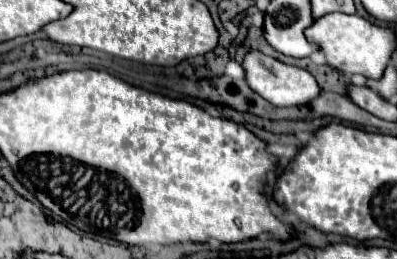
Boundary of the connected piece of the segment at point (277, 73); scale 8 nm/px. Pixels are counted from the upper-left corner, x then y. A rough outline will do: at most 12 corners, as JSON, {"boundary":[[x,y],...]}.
{"boundary":[[261,53],[243,57],[247,85],[277,107],[319,95],[315,77]]}

